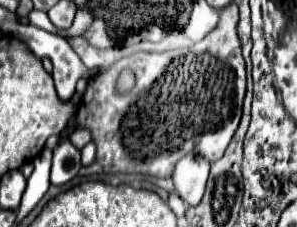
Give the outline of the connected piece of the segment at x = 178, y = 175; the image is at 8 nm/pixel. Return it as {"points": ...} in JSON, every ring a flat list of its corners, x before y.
{"points":[[185,156,173,170,175,192,189,204,197,206,205,194,205,182,209,176,209,162,201,156]]}

